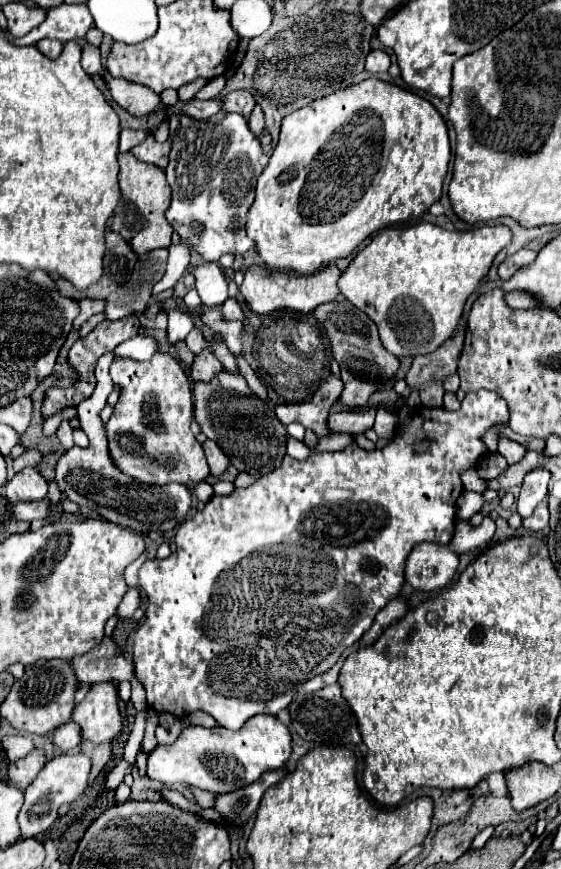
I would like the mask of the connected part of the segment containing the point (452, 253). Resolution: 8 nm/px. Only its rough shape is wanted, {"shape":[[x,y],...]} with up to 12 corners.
{"shape":[[506,225],[382,229],[342,273],[396,357],[436,351]]}

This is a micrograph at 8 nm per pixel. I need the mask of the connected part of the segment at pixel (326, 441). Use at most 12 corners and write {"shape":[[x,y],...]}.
{"shape":[[350,435],[322,437],[314,453],[340,451],[354,443]]}

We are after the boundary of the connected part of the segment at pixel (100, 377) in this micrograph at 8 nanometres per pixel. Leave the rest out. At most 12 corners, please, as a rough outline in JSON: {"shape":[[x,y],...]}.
{"shape":[[112,351],[76,405],[90,447],[56,465],[60,491],[156,541],[186,519],[186,485],[144,485],[118,471],[100,411]]}

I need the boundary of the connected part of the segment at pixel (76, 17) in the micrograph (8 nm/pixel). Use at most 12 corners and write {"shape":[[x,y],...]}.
{"shape":[[62,3],[16,45],[36,45],[44,37],[60,43],[84,39],[92,15],[82,5]]}

